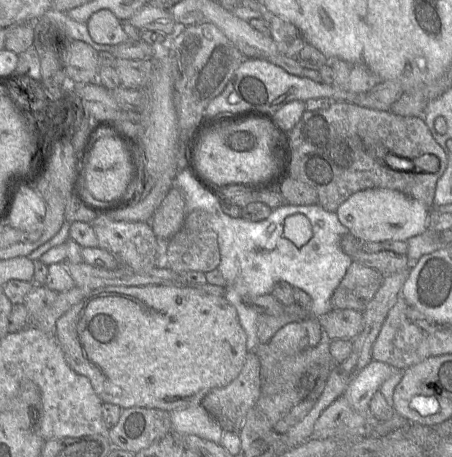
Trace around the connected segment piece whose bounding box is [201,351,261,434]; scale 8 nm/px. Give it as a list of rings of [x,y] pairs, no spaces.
[[[250,351],[239,375],[224,387],[211,390],[202,400],[203,408],[218,422],[225,432],[239,434],[246,416],[261,395],[261,365],[258,355]]]

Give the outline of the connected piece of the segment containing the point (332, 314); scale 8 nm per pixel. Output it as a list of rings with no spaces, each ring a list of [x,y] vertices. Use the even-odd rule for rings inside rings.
[[[333,309],[321,316],[319,323],[329,340],[353,341],[362,330],[363,313],[353,309]]]

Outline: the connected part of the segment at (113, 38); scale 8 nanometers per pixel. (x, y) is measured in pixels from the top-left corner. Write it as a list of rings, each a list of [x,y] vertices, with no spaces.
[[[109,10],[94,13],[86,24],[91,39],[97,44],[116,46],[129,40],[122,22]]]

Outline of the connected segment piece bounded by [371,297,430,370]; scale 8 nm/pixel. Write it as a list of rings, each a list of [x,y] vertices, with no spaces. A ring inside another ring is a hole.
[[[400,297],[389,310],[388,315],[373,344],[371,359],[387,363],[398,370],[405,370],[430,357],[427,334],[420,327],[408,320],[406,310],[409,308]]]

